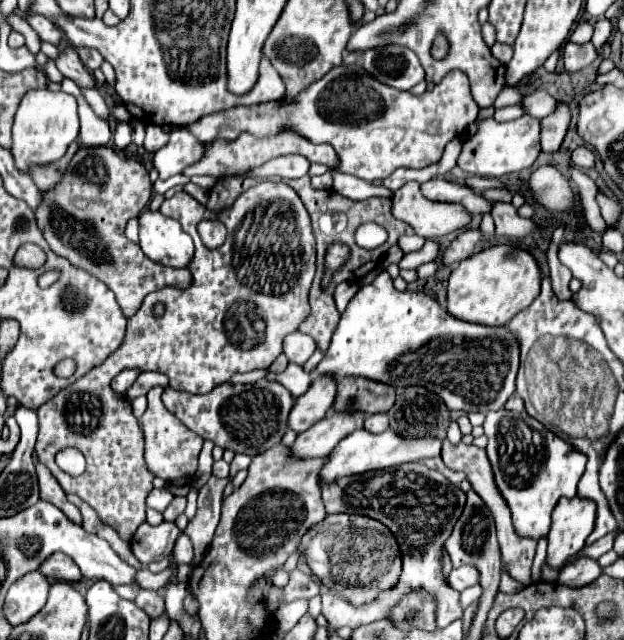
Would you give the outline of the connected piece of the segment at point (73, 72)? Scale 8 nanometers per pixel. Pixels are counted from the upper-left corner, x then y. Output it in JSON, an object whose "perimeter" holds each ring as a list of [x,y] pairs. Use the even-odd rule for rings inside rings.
{"perimeter":[[[64,47],[64,49],[62,49],[60,57],[56,59],[56,67],[58,67],[58,71],[60,71],[64,77],[74,79],[80,87],[94,87],[94,85],[96,85],[90,69],[86,69],[86,67],[80,63],[74,47]]]}

